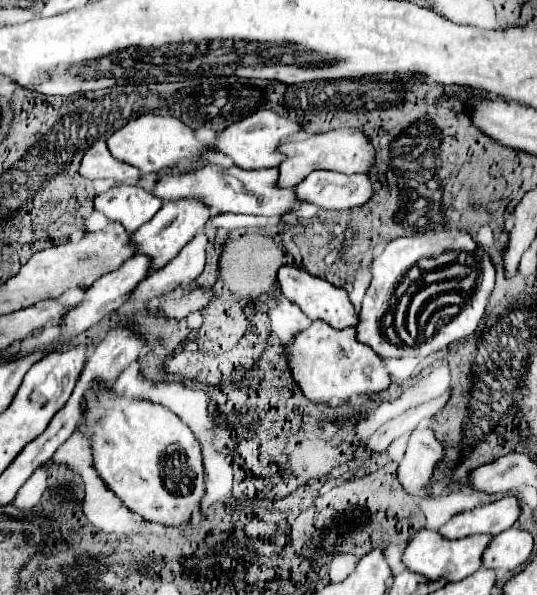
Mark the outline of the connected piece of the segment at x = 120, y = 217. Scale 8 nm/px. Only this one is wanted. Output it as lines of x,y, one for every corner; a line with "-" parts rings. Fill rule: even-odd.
118,186
96,196
94,208
114,222
120,222
128,234
134,234
142,224
150,222
162,208
162,200
140,186

